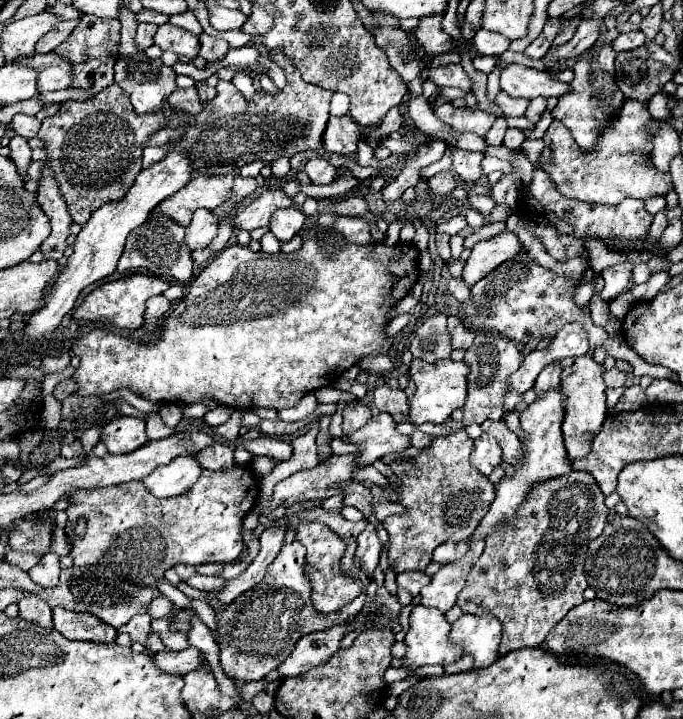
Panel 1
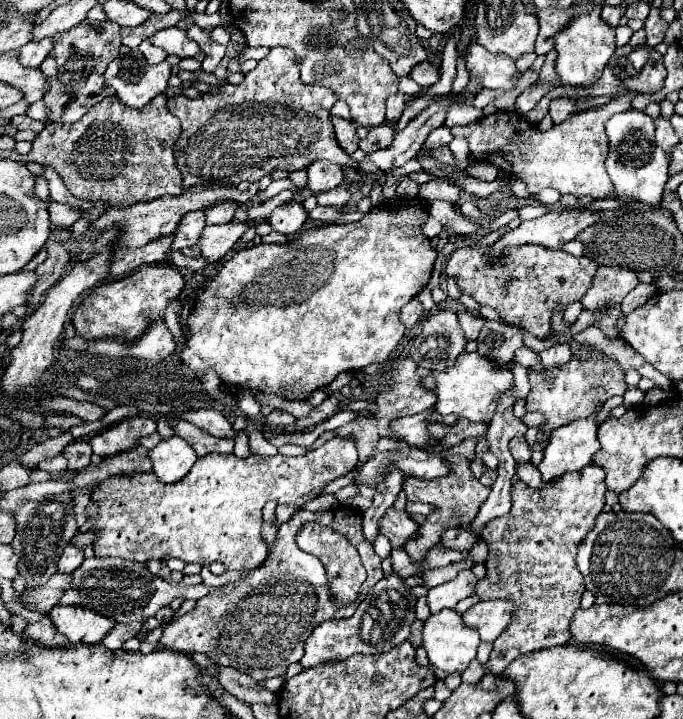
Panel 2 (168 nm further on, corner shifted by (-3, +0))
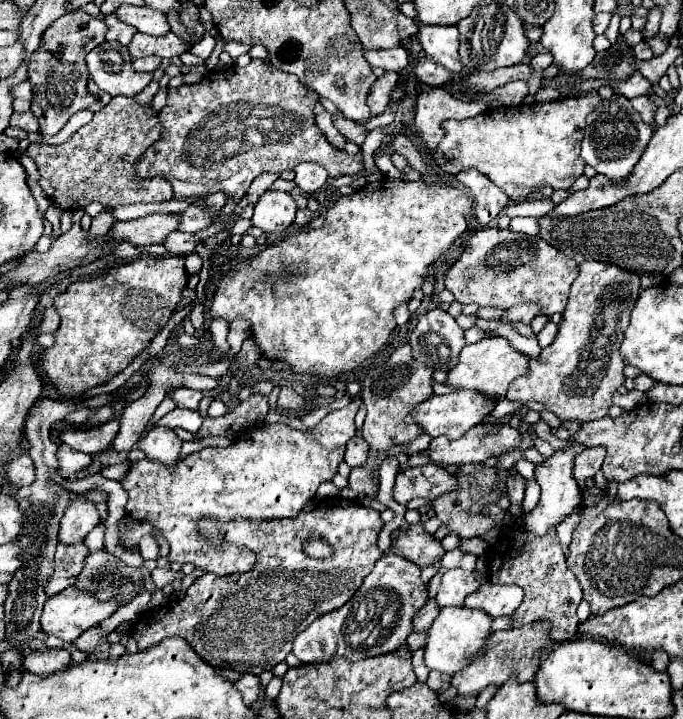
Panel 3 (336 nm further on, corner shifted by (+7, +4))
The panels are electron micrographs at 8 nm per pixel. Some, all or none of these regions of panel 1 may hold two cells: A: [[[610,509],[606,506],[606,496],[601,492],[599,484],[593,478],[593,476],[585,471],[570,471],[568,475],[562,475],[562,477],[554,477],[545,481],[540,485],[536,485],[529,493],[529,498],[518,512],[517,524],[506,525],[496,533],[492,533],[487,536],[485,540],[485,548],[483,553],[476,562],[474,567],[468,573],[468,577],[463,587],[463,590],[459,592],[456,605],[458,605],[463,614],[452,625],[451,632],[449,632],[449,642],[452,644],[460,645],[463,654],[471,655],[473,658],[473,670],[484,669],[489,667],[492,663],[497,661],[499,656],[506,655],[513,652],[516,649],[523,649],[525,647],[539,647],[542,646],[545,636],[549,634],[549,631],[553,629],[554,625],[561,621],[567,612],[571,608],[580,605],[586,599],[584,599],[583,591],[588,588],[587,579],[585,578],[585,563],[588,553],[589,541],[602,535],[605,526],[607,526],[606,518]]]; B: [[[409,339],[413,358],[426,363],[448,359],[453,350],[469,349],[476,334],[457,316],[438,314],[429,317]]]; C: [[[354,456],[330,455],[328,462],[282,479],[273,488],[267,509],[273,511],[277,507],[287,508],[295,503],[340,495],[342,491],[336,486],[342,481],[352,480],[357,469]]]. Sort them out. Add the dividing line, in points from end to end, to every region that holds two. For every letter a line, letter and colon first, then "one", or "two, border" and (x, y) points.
A: two, border (463, 614), (491, 616), (499, 621), (501, 634), (498, 653), (500, 655)
B: two, border (448, 316), (446, 331), (449, 336), (449, 343), (454, 349)
C: one

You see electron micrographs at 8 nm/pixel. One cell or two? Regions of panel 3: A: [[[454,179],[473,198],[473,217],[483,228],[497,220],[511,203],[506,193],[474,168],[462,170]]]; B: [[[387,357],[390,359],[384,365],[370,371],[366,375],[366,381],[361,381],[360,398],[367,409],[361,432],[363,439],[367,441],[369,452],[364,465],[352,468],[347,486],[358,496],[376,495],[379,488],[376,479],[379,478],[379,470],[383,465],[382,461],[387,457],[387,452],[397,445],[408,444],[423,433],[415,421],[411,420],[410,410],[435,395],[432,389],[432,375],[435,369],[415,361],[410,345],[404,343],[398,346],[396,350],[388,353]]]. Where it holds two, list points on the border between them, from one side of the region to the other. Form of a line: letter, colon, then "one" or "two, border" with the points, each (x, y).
A: one
B: one

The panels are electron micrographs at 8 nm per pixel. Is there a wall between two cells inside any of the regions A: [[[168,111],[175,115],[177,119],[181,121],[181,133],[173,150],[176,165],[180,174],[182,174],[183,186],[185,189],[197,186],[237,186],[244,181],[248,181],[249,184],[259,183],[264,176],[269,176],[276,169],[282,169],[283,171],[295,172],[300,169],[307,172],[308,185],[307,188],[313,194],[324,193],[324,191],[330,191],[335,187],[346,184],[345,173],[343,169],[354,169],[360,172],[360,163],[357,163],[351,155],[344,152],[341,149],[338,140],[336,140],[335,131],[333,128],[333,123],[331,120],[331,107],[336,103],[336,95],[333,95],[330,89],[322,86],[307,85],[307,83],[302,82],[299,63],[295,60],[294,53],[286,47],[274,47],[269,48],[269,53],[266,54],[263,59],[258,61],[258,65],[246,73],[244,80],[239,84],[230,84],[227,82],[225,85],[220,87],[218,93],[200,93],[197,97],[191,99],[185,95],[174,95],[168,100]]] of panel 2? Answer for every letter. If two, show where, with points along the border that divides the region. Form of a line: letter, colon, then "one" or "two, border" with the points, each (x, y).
A: two, border (342, 169), (329, 160), (318, 159), (314, 160), (305, 170)

